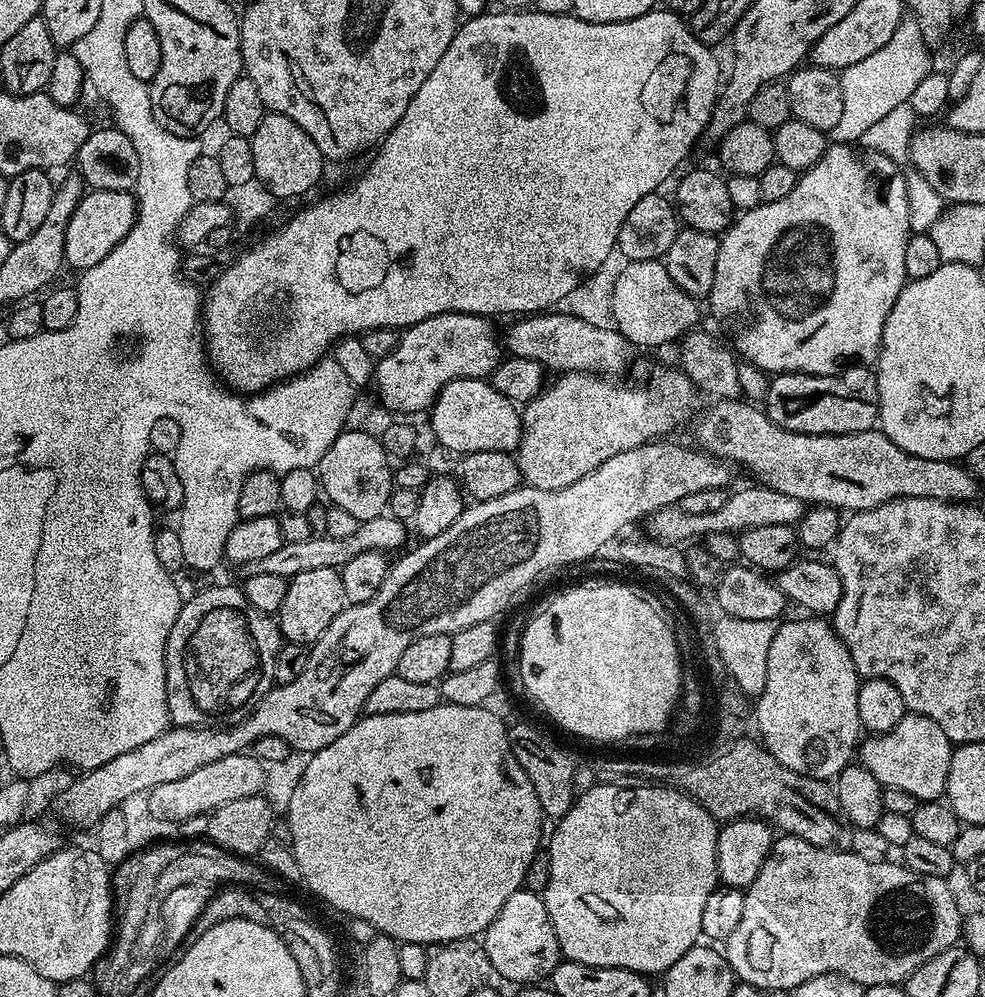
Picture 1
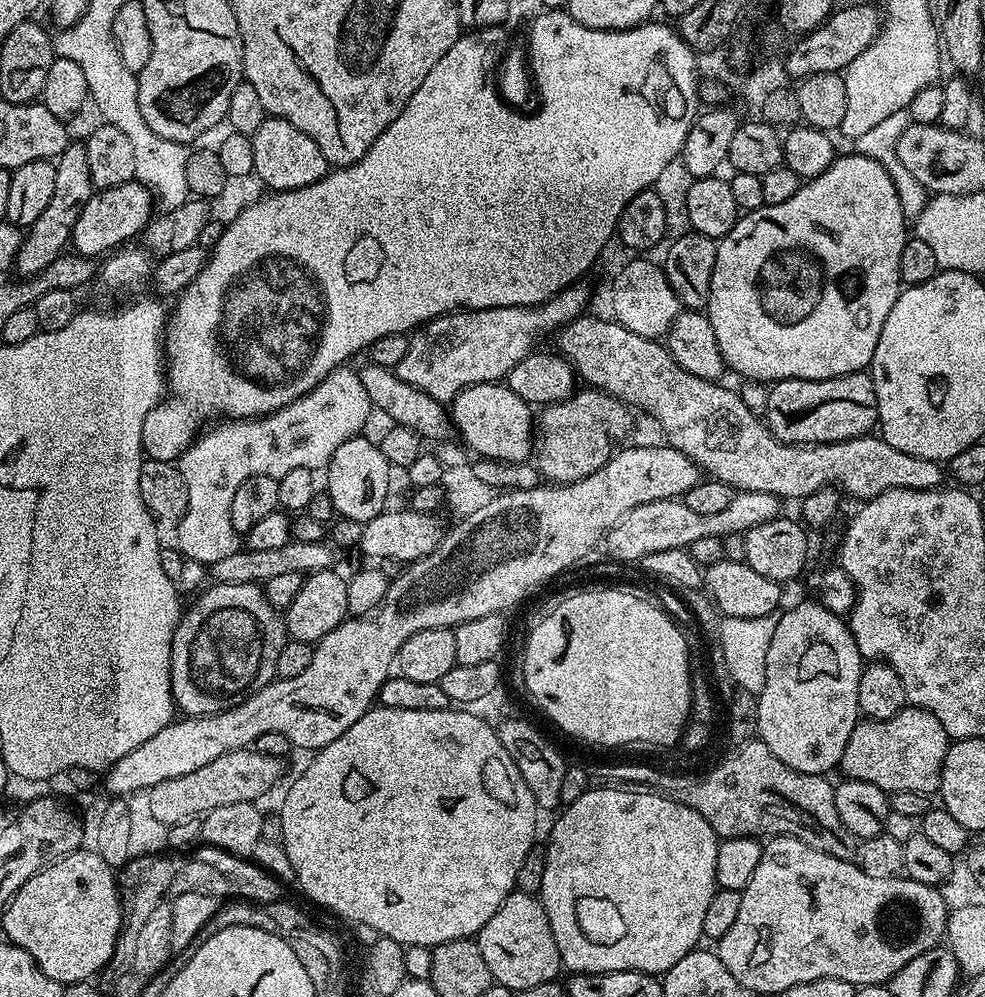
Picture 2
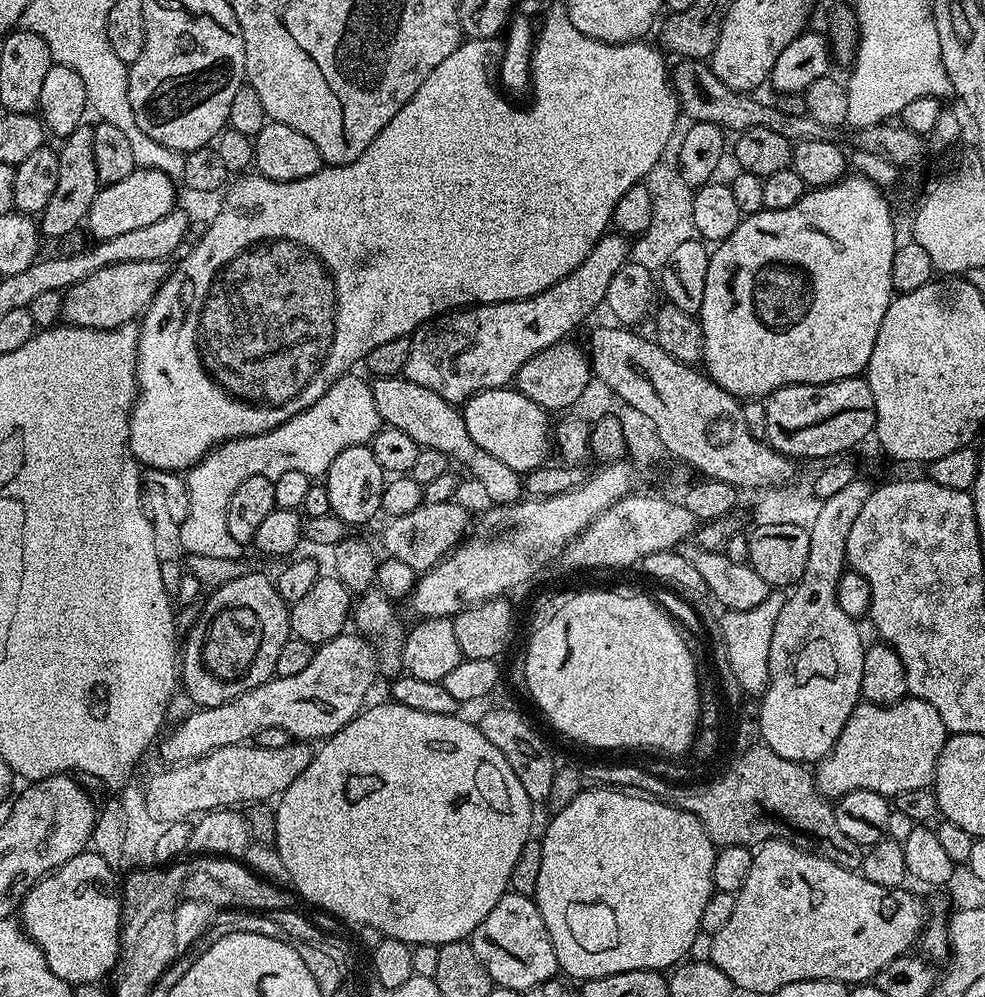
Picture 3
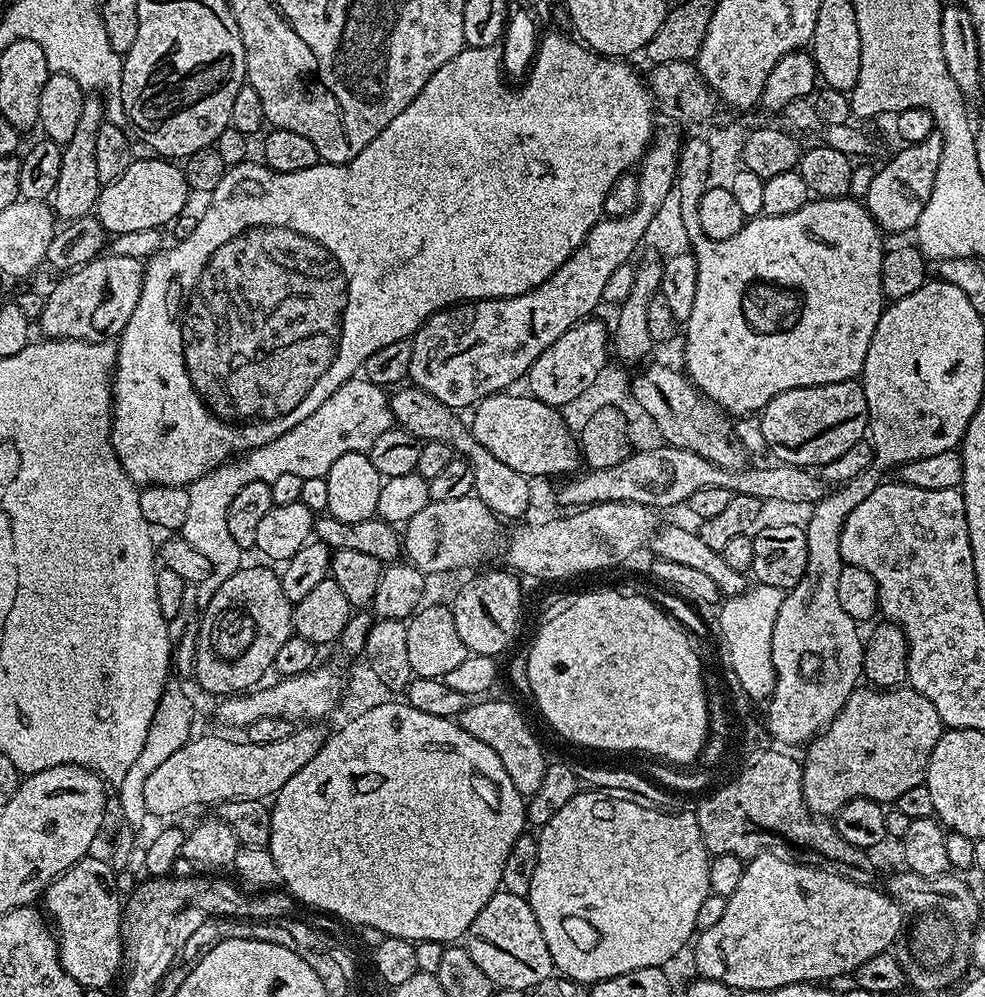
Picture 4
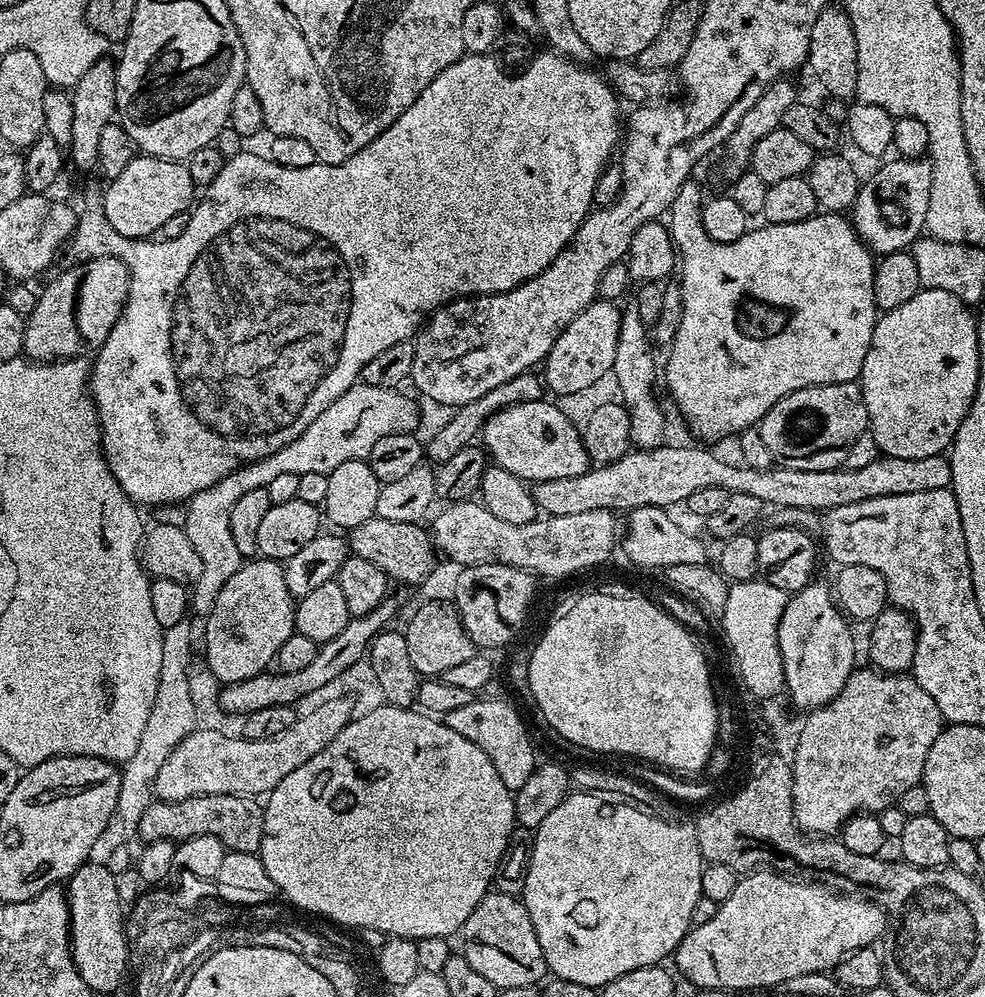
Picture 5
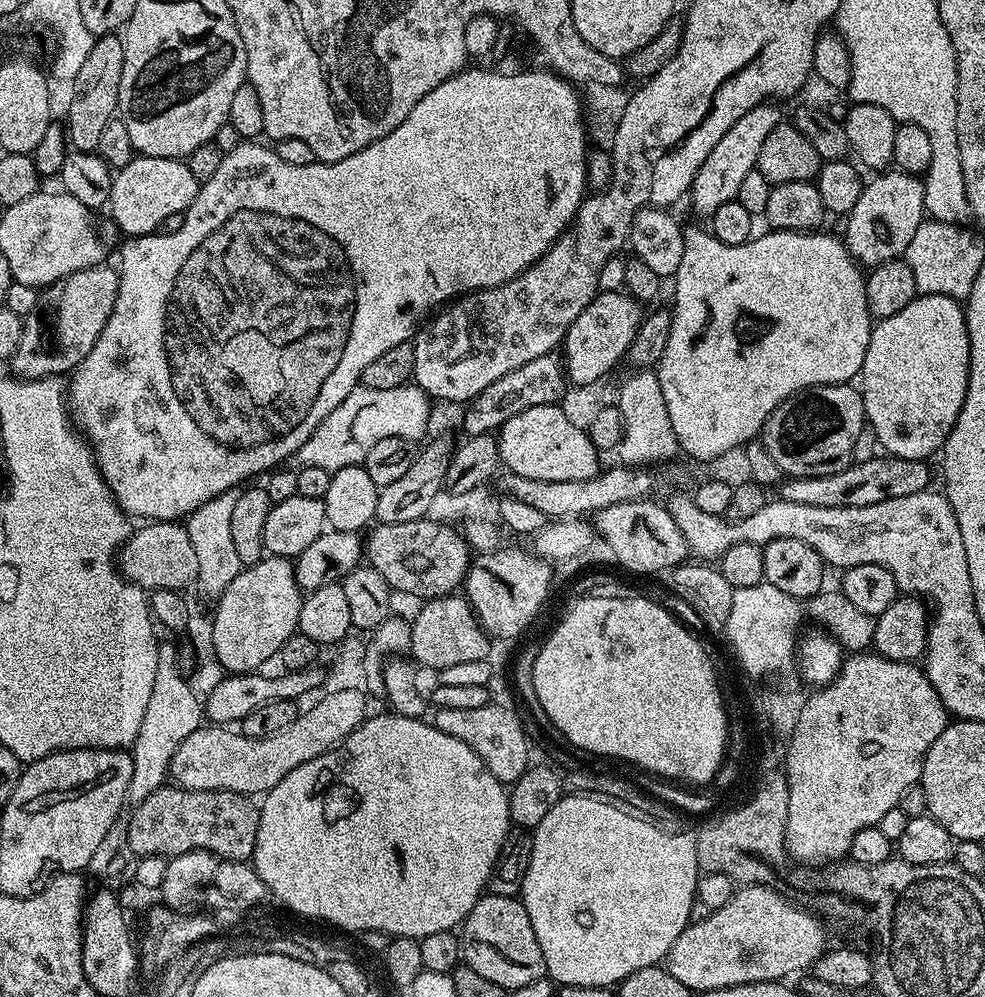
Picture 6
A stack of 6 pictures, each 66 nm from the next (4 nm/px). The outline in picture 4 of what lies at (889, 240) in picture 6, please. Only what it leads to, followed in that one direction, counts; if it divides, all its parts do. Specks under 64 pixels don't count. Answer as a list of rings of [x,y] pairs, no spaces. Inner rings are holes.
[[[938,131],[931,132],[922,142],[901,147],[897,156],[890,157],[881,168],[879,166],[875,169],[866,195],[866,207],[881,233],[911,233],[915,229],[918,218],[922,218],[926,202],[930,202],[930,190],[934,190],[936,185],[943,145],[942,134]]]

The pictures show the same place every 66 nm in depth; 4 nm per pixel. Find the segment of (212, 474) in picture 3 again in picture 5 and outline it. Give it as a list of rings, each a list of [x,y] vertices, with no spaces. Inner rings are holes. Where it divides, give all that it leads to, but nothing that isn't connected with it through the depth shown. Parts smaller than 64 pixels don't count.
[[[363,382],[353,384],[342,398],[338,398],[294,442],[282,446],[282,450],[263,456],[253,464],[241,466],[234,470],[222,482],[214,482],[206,490],[187,501],[185,524],[183,530],[198,550],[198,558],[202,558],[202,578],[191,585],[190,608],[197,612],[200,618],[207,617],[208,611],[214,606],[214,598],[218,598],[218,590],[234,578],[236,569],[242,563],[238,546],[234,546],[234,537],[230,534],[230,510],[234,510],[234,502],[242,498],[242,494],[250,490],[267,488],[270,481],[277,474],[322,474],[333,472],[342,462],[351,460],[367,460],[370,450],[386,434],[395,432],[415,433],[420,424],[420,412],[416,404],[408,396],[403,396],[403,391],[395,388],[379,388],[366,386]]]

